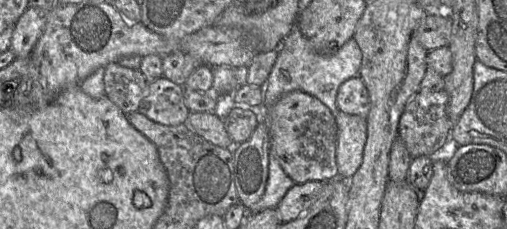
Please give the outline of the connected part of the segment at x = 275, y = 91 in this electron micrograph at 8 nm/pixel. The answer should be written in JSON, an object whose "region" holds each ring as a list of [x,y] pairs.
{"region":[[[296,24],[276,49],[279,51],[277,60],[267,80],[262,86],[260,86],[263,94],[263,106],[261,109],[272,107],[284,94],[288,92],[300,90],[318,98],[329,108],[331,113],[336,116],[339,112],[336,104],[339,86],[348,79],[354,76],[359,76],[362,64],[362,51],[356,40],[354,38],[349,39],[333,55],[320,55],[314,51],[309,40],[303,36]]]}

